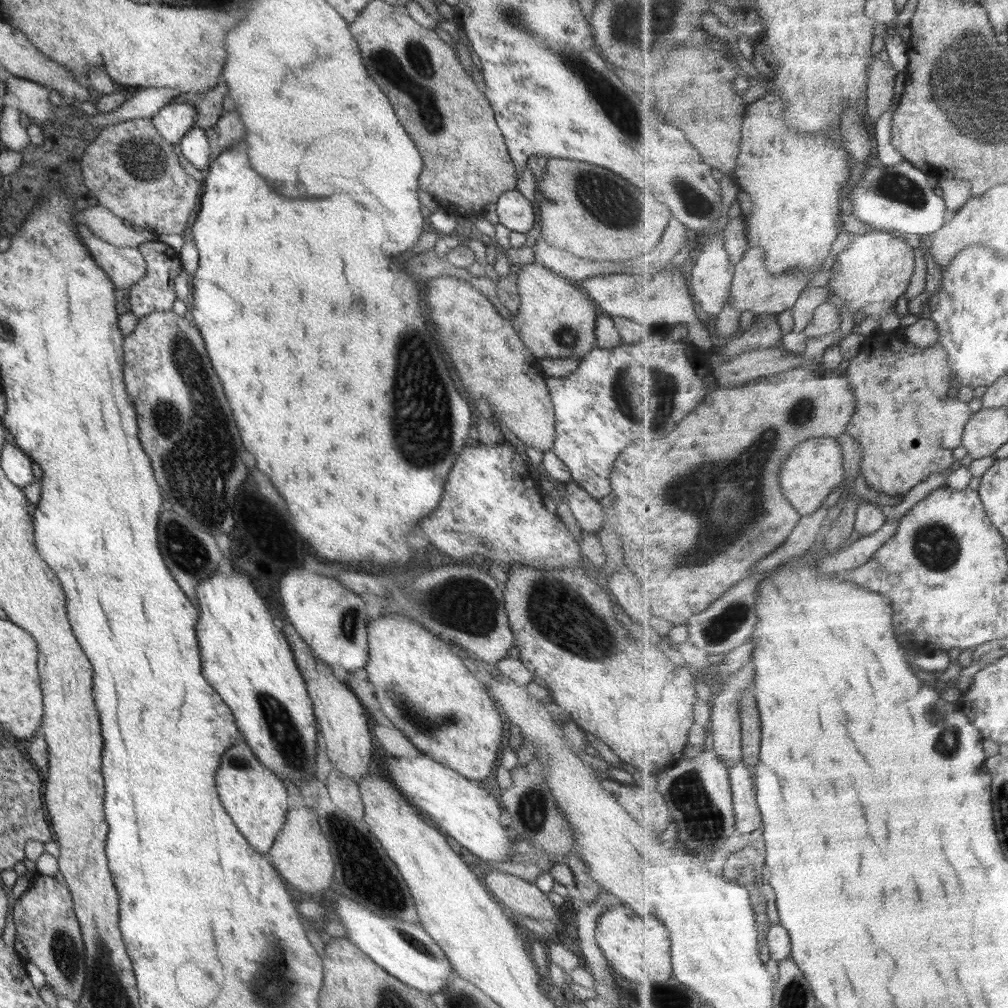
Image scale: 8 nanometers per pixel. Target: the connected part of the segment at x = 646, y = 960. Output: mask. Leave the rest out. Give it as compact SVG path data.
M617 904L609 912L602 912L594 928L597 947L611 968L623 976L623 980L635 982L661 982L673 976L671 966L671 938L662 920L655 916L639 916L623 904Z

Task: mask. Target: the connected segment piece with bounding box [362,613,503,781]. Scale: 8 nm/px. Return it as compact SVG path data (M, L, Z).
M385 613L366 624L368 659L362 670L374 690L380 712L427 758L458 772L467 780L485 780L491 774L501 742L501 718L486 687L464 665L462 656L449 652L449 646L421 624Z

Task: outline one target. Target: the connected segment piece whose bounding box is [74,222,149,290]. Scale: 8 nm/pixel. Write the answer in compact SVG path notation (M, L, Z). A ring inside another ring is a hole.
M83 222L74 224L76 236L89 256L106 274L113 288L127 290L148 274L149 267L137 248L117 248L99 240Z

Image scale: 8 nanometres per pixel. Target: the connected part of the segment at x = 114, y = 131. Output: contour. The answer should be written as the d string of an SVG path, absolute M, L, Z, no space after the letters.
M147 118L123 121L101 129L91 144L86 145L80 160L82 183L98 204L117 218L157 236L181 235L193 206L199 201L201 185L183 171L173 145L163 140L153 126L152 119Z

